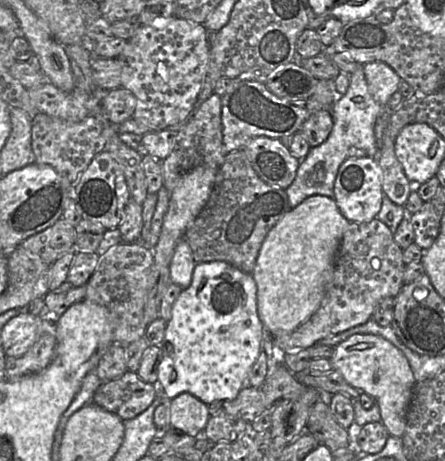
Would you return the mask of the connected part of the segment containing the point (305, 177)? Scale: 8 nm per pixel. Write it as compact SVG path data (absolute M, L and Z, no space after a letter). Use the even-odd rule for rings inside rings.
M359 65L350 75L350 83L346 93L334 102L330 108L333 128L328 138L319 146L310 148L307 156L300 160L293 182L285 189L289 205L292 209L313 195L321 195L334 199L334 181L340 165L348 158L350 147L365 150L369 157L378 162L378 148L375 141L374 125L380 112L380 105L369 92L363 65Z

